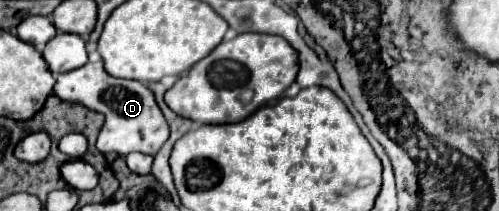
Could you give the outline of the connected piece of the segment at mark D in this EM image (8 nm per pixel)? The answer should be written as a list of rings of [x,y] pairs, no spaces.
[[[102,61],[86,63],[84,67],[80,67],[76,71],[58,75],[56,85],[54,85],[54,95],[62,101],[80,103],[92,111],[104,109],[100,113],[104,113],[106,123],[104,123],[104,127],[98,135],[98,143],[96,143],[96,147],[102,153],[116,151],[118,155],[128,155],[132,151],[140,151],[140,153],[156,155],[156,151],[160,151],[160,147],[166,143],[166,139],[170,135],[168,123],[166,123],[160,107],[156,105],[154,93],[140,81],[110,77],[104,71]]]

